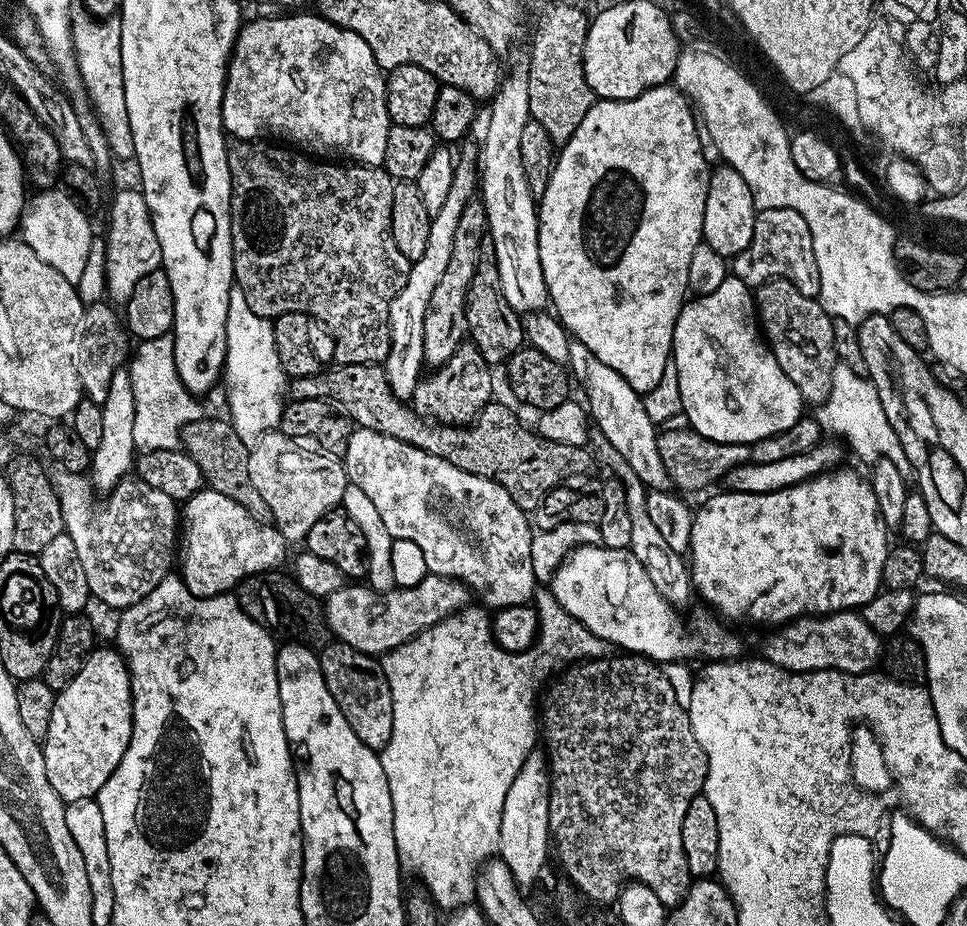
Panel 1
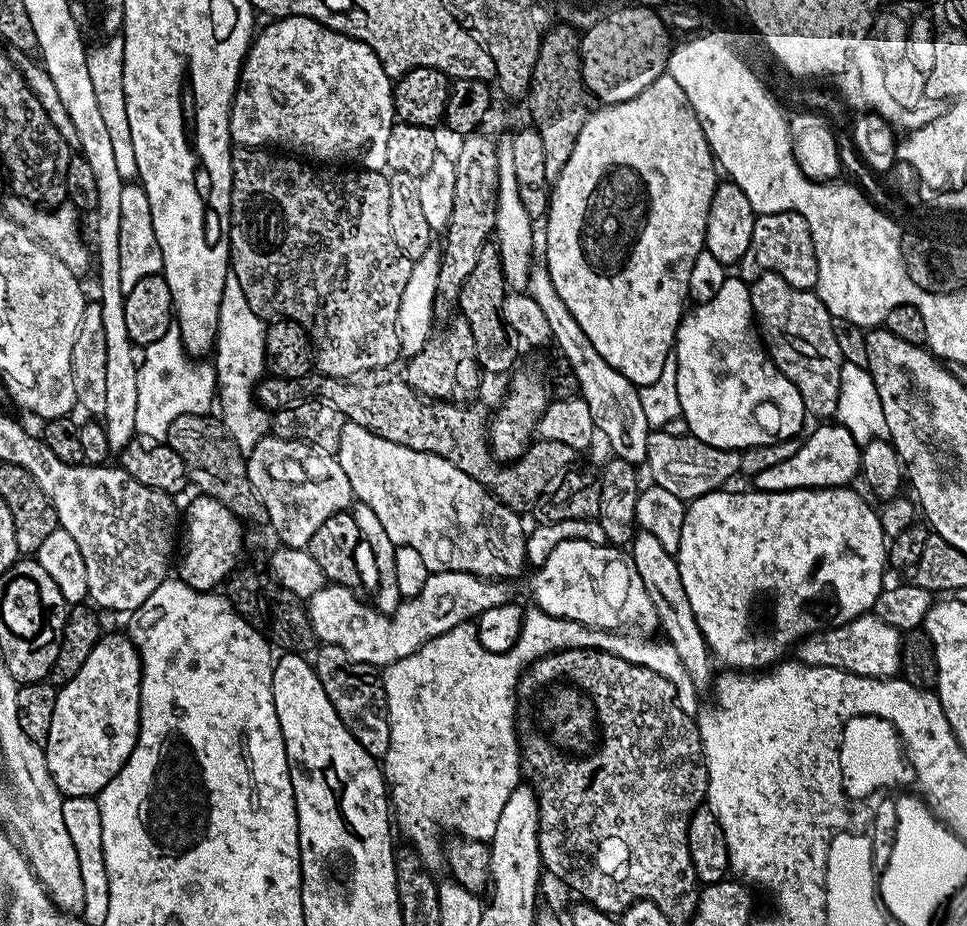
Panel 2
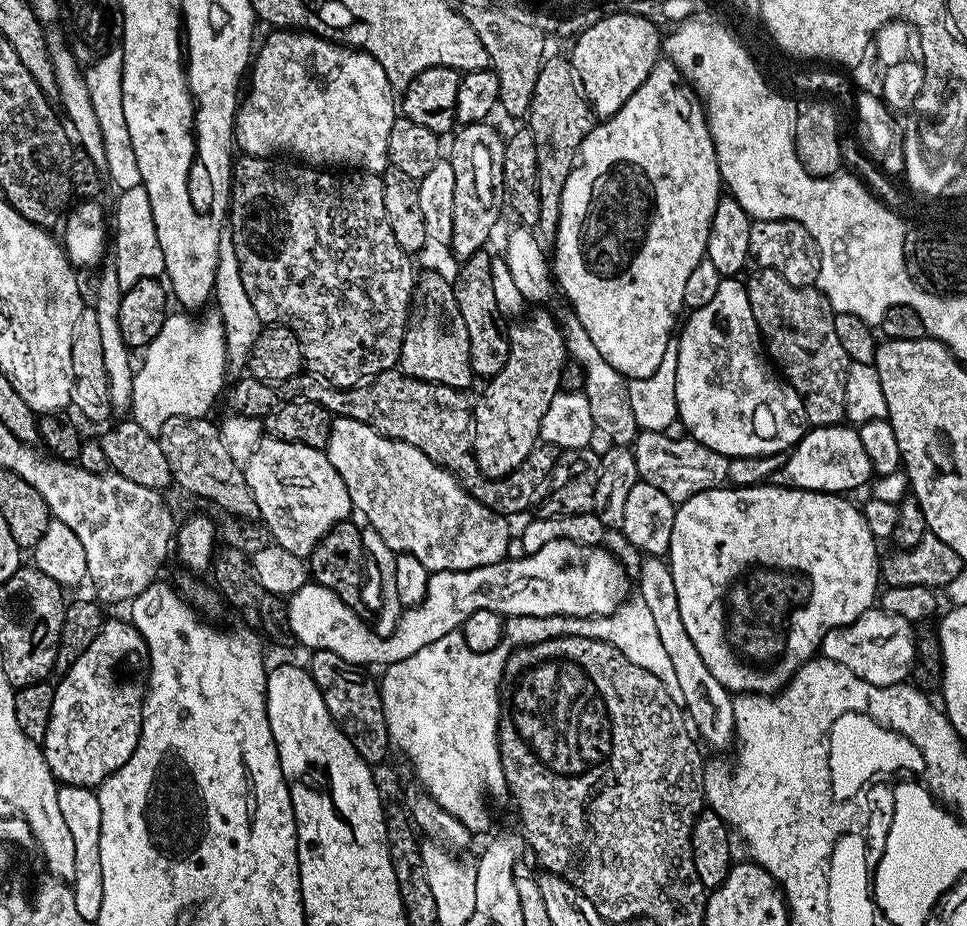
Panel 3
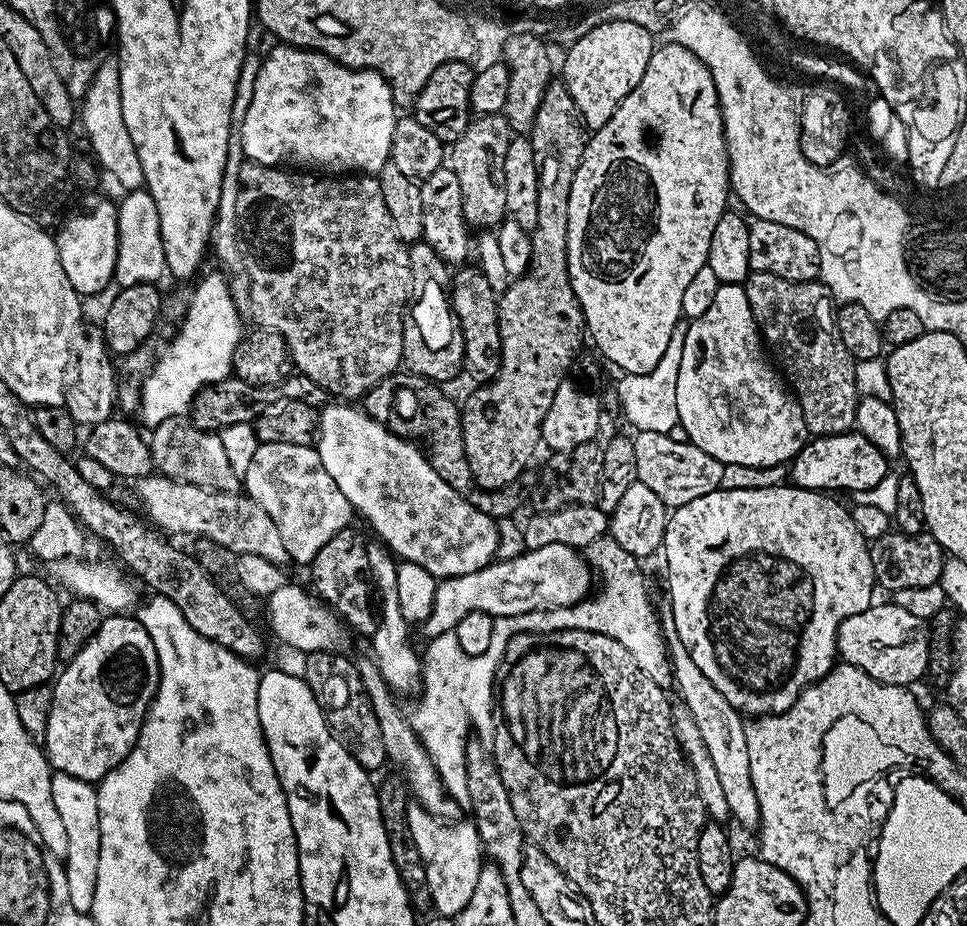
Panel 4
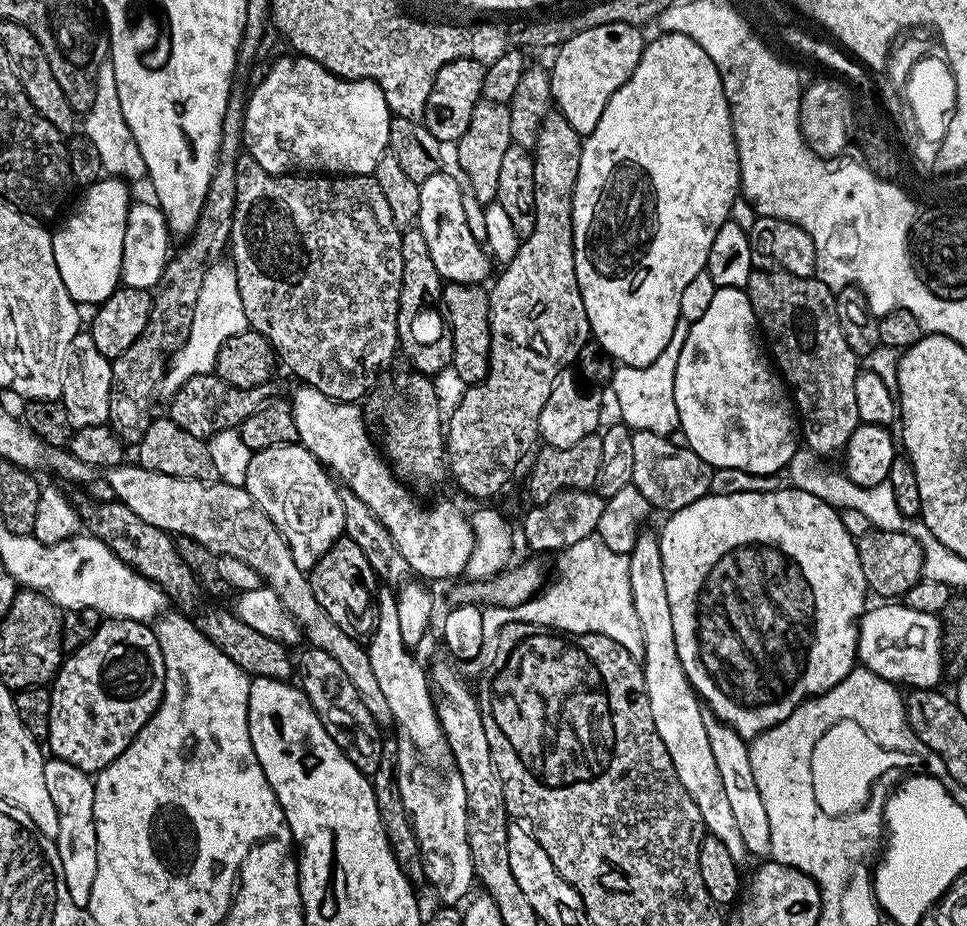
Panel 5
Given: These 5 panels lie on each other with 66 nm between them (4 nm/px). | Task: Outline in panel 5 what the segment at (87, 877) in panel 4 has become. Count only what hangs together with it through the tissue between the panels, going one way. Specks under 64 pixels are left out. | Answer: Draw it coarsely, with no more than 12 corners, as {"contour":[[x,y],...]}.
{"contour":[[45,759],[66,890],[87,908],[98,874],[94,780]]}

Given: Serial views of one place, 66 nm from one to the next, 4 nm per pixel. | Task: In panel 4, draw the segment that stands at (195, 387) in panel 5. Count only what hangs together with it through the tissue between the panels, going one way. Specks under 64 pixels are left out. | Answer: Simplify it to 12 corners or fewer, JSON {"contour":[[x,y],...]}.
{"contour":[[300,373],[277,384],[231,376],[196,395],[190,419],[217,433],[255,423],[266,406],[318,410],[330,394]]}

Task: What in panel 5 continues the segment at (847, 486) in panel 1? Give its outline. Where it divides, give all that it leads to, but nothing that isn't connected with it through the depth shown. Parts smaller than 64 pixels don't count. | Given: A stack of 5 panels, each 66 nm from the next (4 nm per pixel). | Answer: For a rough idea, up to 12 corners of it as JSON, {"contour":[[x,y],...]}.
{"contour":[[709,494],[659,529],[678,658],[742,737],[857,663],[837,509]]}

